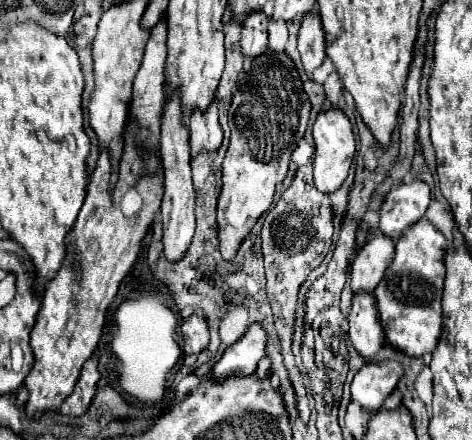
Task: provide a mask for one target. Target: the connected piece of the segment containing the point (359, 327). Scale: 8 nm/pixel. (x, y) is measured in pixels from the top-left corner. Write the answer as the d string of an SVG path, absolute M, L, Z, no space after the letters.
M353 294L349 308L349 340L361 356L373 358L383 346L383 330L373 294Z

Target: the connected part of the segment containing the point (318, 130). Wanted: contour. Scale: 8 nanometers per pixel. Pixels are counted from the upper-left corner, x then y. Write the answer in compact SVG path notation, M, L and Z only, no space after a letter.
M329 108L319 112L313 124L313 140L315 140L315 186L321 192L335 192L347 178L353 154L355 154L355 138L351 130L349 118L339 108Z

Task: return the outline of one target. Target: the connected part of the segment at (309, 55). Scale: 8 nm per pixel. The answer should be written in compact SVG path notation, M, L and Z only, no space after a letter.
M307 14L303 18L297 48L307 76L313 78L313 70L319 68L325 60L325 32L319 14Z

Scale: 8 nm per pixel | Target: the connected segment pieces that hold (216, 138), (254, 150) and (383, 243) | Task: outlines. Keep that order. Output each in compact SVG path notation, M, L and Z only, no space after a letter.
M213 102L205 112L193 112L189 118L189 144L191 158L201 152L217 152L221 148L223 130L217 118L217 102Z
M265 52L253 60L251 70L241 78L237 92L233 94L233 102L229 106L229 128L231 128L231 144L227 148L221 172L221 194L217 202L217 226L219 226L219 250L225 260L237 254L237 246L241 246L243 238L255 226L257 218L269 210L273 202L273 194L279 182L287 176L289 158L295 150L297 142L303 138L307 120L309 120L311 104L307 94L303 92L299 74L293 62L285 54Z
M377 234L369 240L351 262L351 286L353 292L367 290L373 292L375 286L381 282L387 266L391 264L395 254L395 242L385 238L385 234Z

